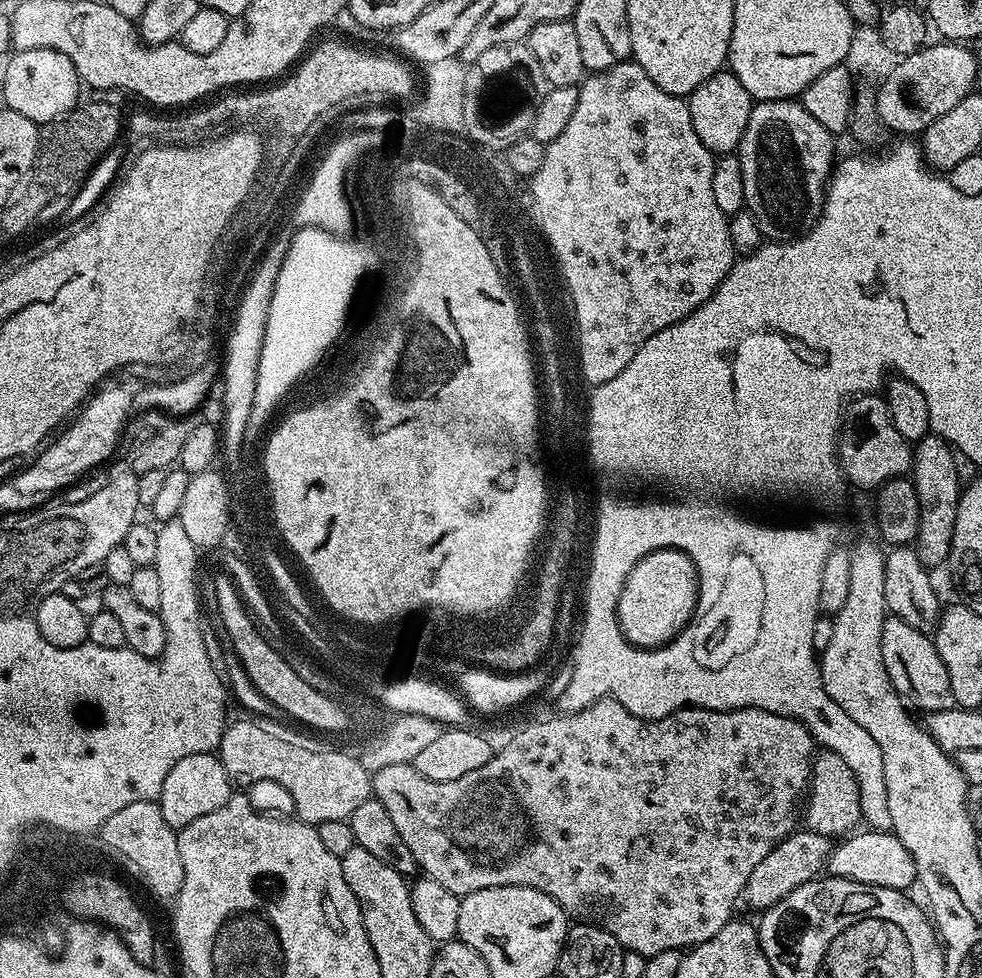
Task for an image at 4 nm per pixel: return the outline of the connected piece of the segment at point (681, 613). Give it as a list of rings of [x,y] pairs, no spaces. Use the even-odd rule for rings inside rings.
[[[658,546],[657,549],[644,554],[637,564],[631,565],[627,570],[628,577],[617,578],[615,593],[610,598],[609,607],[613,611],[615,634],[620,636],[627,648],[632,648],[632,651],[645,651],[646,654],[679,644],[680,639],[695,625],[698,601],[702,596],[702,574],[696,557],[677,548]]]

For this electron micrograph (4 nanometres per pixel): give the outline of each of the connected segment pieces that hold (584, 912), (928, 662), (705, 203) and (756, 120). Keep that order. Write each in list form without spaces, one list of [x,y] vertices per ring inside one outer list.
[[[607,699],[599,700],[590,706],[586,706],[586,710],[556,714],[553,720],[540,720],[537,724],[526,725],[505,748],[497,747],[493,751],[490,762],[486,762],[486,766],[478,766],[478,770],[470,770],[470,774],[462,774],[462,778],[454,778],[450,782],[434,782],[430,778],[426,778],[416,768],[415,763],[382,766],[382,770],[371,773],[372,796],[378,802],[382,802],[382,806],[386,806],[387,812],[390,813],[390,822],[394,822],[394,830],[398,830],[400,840],[406,846],[406,850],[410,850],[410,854],[414,854],[417,869],[427,879],[434,882],[442,882],[442,886],[446,886],[446,890],[450,890],[454,895],[463,898],[474,894],[474,890],[486,890],[494,886],[526,886],[527,888],[533,888],[542,894],[546,894],[554,902],[558,902],[558,906],[563,910],[565,916],[573,921],[582,924],[596,924],[600,928],[605,928],[610,934],[614,934],[614,938],[618,938],[618,942],[624,949],[630,952],[637,952],[647,958],[654,954],[662,954],[662,950],[674,950],[675,948],[691,950],[696,945],[714,938],[714,934],[718,934],[718,930],[722,930],[722,926],[726,926],[728,921],[733,919],[735,912],[732,911],[736,908],[736,900],[738,904],[738,901],[743,897],[746,878],[750,878],[750,873],[754,871],[754,866],[758,866],[758,862],[762,862],[762,858],[766,858],[766,854],[770,854],[770,850],[774,850],[774,846],[778,841],[785,840],[797,827],[796,807],[799,809],[805,799],[806,789],[809,787],[812,778],[813,759],[817,752],[818,745],[804,723],[782,714],[774,714],[757,708],[731,708],[728,712],[719,712],[709,708],[679,708],[677,712],[673,712],[672,715],[661,720],[643,720],[634,714],[630,714],[630,710],[626,710],[626,706],[622,706],[622,702]]]
[[[889,615],[882,626],[882,662],[886,662],[886,674],[890,674],[894,690],[913,709],[921,708],[921,713],[927,714],[953,707],[954,690],[950,690],[950,674],[946,674],[946,662],[942,662],[936,641],[929,633]]]
[[[635,62],[616,64],[605,72],[591,73],[579,85],[579,90],[578,106],[574,109],[574,115],[570,117],[566,130],[562,130],[558,138],[554,138],[546,145],[542,166],[530,178],[530,204],[534,209],[535,219],[552,229],[552,242],[564,262],[564,270],[568,273],[575,293],[576,308],[580,314],[576,338],[584,341],[584,372],[588,373],[588,379],[603,380],[607,383],[610,380],[609,376],[613,376],[615,372],[622,372],[630,363],[630,358],[638,354],[646,338],[658,334],[658,330],[666,330],[666,326],[674,326],[674,322],[698,310],[698,306],[705,304],[716,293],[718,286],[733,266],[734,253],[728,229],[729,217],[725,216],[722,210],[718,210],[718,202],[714,199],[716,156],[710,150],[706,150],[706,146],[702,146],[702,141],[698,139],[698,134],[694,131],[694,122],[690,122],[687,99],[666,94],[666,90],[656,85],[654,78],[650,78],[650,74],[646,74],[646,70],[642,70],[642,66]]]
[[[762,100],[752,105],[750,122],[746,122],[746,134],[738,149],[742,166],[742,186],[746,186],[744,199],[747,211],[758,218],[765,241],[783,242],[803,236],[816,224],[824,209],[824,193],[834,171],[832,160],[833,133],[817,122],[811,114],[806,114],[803,104],[791,100]]]

